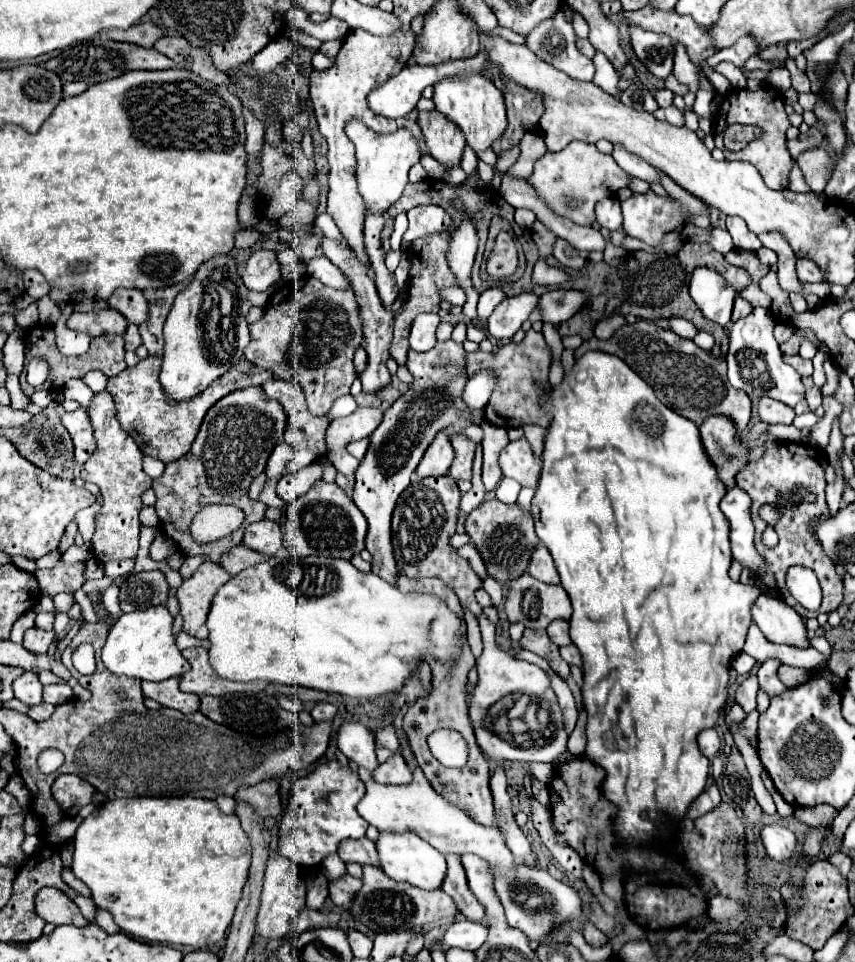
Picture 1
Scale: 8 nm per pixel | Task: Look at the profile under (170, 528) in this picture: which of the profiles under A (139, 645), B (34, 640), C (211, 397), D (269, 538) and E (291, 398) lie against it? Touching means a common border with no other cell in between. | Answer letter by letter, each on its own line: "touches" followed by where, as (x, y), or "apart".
A: apart
B: apart
C: touches (204, 416)
D: touches (255, 521)
E: touches (282, 409)

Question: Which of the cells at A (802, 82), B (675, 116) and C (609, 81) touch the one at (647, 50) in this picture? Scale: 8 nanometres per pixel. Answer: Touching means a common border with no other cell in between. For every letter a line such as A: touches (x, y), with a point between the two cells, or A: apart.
A: apart
B: apart
C: apart

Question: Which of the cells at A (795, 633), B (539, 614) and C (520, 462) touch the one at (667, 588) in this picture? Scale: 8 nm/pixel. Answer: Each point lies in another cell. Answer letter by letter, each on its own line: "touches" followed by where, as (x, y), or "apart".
A: touches (751, 607)
B: touches (569, 600)
C: touches (540, 473)

